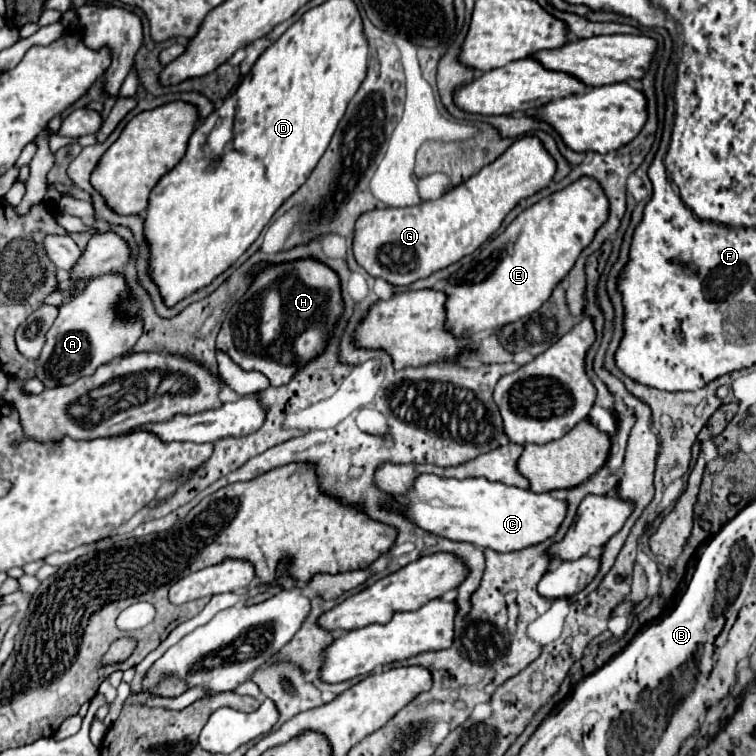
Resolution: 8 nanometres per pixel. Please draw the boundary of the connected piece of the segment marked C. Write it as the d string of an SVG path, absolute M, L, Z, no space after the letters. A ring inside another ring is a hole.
M420 475L414 481L412 491L398 503L406 517L434 535L452 541L466 541L500 553L522 551L554 537L568 511L566 499L556 499L550 493L534 493L530 489L490 483L482 477L458 481L440 479L436 475Z

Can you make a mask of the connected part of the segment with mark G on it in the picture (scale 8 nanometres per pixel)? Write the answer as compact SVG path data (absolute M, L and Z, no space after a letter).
M534 135L520 137L496 161L492 161L490 165L484 165L474 177L466 179L462 185L450 189L448 193L444 193L434 201L424 201L414 207L402 207L402 209L388 207L388 209L374 209L370 213L364 213L356 221L354 257L372 277L380 277L392 285L404 287L418 279L430 277L432 273L474 253L502 225L504 217L518 205L518 201L548 187L554 173L556 173L556 161L544 149L542 141Z

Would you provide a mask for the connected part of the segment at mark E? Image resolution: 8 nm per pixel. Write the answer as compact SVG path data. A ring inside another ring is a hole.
M580 177L578 181L574 181L572 185L564 187L562 191L556 191L554 195L544 197L544 199L540 199L538 203L534 203L532 207L524 209L524 211L504 229L502 235L498 235L498 237L494 237L492 241L488 241L488 245L484 245L484 247L478 251L478 255L476 255L470 263L464 263L464 265L448 279L448 283L446 283L446 287L444 287L444 293L448 295L448 301L446 301L446 325L448 325L448 329L450 329L456 337L470 337L470 335L474 335L474 333L478 333L478 331L494 329L494 327L498 327L498 325L506 325L506 323L518 321L520 317L526 317L526 315L532 315L534 311L538 311L538 309L542 307L542 303L550 297L552 289L554 289L554 287L568 275L568 271L574 267L578 255L592 243L596 231L606 223L606 213L610 213L610 203L606 201L606 193L602 193L602 187L598 185L598 181L594 181L594 177Z

